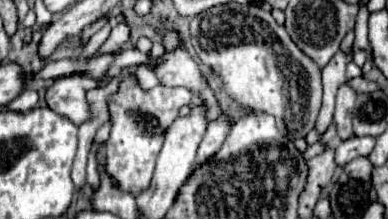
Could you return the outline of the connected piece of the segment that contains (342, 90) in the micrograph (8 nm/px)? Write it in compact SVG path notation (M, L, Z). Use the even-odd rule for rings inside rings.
M343 83L337 91L337 101L335 101L335 125L337 125L337 135L339 139L347 139L353 135L351 129L351 111L355 105L355 97L357 93Z

